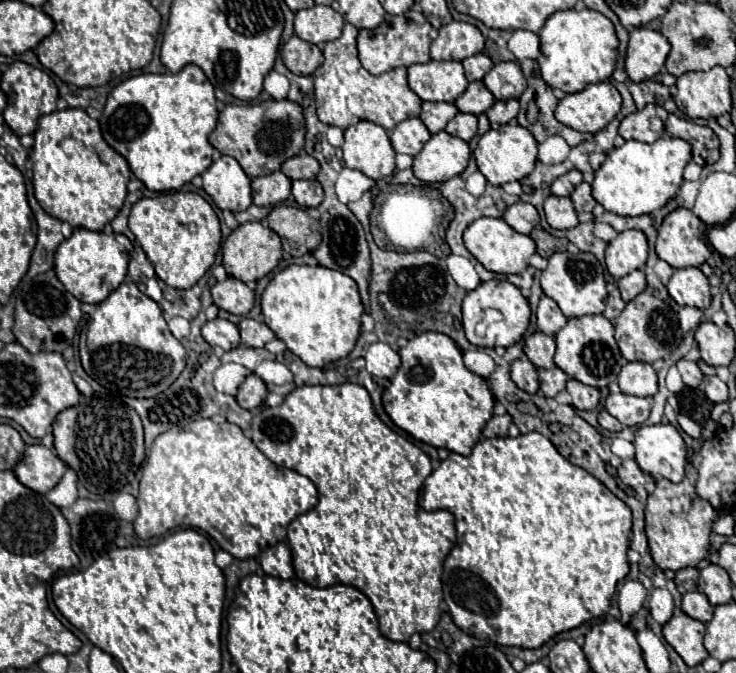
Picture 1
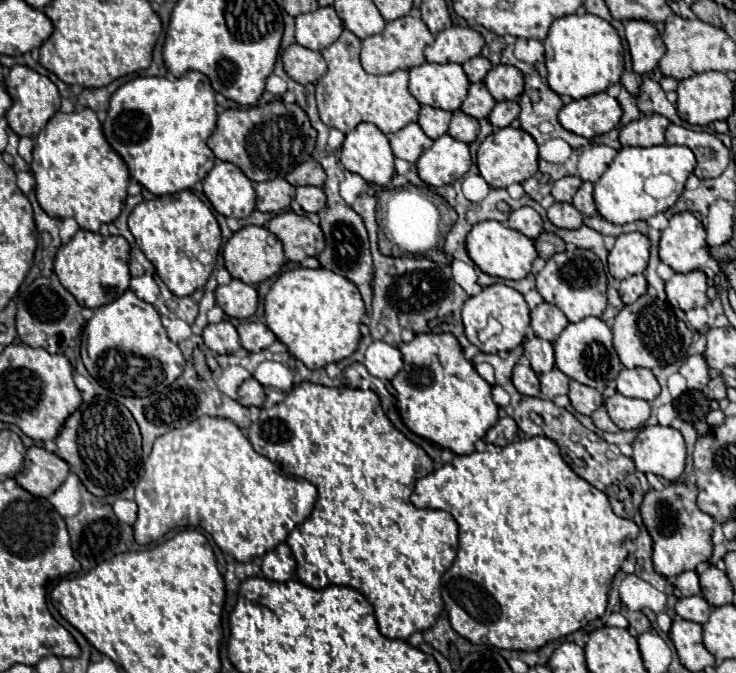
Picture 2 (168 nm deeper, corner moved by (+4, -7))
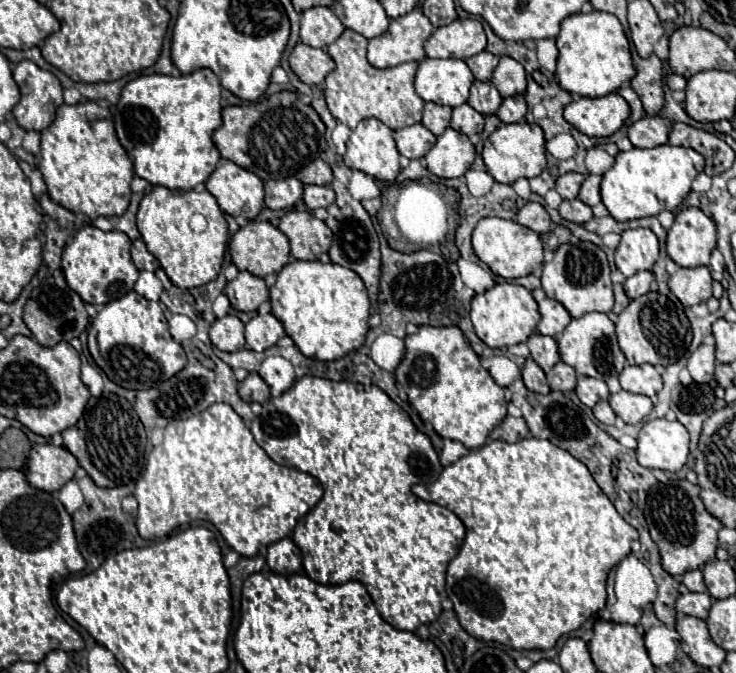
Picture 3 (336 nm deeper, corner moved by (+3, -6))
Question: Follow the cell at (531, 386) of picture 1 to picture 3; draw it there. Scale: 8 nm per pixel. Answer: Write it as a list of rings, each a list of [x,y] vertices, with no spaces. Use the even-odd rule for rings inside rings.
[[[527,357],[525,365],[521,369],[521,375],[523,375],[523,383],[525,383],[525,387],[529,391],[535,391],[535,393],[541,393],[541,395],[549,393],[549,385],[545,381],[545,373],[531,357]]]

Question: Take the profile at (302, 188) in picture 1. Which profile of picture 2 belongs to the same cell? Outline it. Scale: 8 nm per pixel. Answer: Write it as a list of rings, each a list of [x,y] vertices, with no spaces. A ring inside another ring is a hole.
[[[298,186],[296,188],[296,202],[306,212],[320,212],[326,204],[326,194],[318,186]]]

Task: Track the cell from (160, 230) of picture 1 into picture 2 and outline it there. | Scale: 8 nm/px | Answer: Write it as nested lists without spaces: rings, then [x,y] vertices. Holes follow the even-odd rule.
[[[182,190],[176,196],[160,196],[140,202],[132,210],[128,226],[136,244],[156,266],[156,274],[172,294],[190,296],[206,284],[222,246],[222,234],[212,210],[190,190]]]

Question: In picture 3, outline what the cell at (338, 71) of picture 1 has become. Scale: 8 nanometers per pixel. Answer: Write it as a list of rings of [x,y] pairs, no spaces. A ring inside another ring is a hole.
[[[345,29],[345,33],[327,47],[327,53],[333,57],[335,69],[325,79],[325,101],[331,115],[339,123],[345,123],[353,129],[359,121],[375,117],[383,121],[389,129],[397,131],[421,121],[425,101],[413,89],[417,63],[403,63],[391,69],[371,67],[365,57],[367,39],[351,29]]]

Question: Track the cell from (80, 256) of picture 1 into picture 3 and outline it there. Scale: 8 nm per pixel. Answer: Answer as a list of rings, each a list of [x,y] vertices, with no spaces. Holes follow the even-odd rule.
[[[85,225],[73,241],[65,247],[61,269],[69,283],[69,287],[79,293],[85,303],[91,305],[105,305],[115,301],[129,291],[137,281],[137,267],[131,261],[131,239],[121,231],[101,231],[95,225]]]

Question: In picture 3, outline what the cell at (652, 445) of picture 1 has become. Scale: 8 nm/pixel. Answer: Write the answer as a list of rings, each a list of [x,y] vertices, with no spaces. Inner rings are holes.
[[[651,419],[637,437],[637,461],[647,469],[677,473],[689,457],[689,433],[679,421]]]

